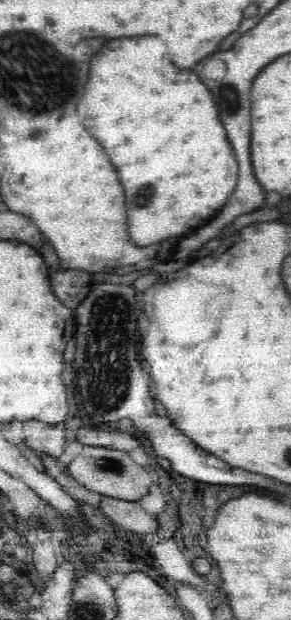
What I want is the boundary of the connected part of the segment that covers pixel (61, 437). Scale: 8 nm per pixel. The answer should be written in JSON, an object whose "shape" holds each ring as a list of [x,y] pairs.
{"shape":[[[31,419],[31,421],[25,422],[23,427],[25,427],[27,445],[33,448],[38,455],[39,453],[47,453],[56,459],[61,457],[66,444],[65,421],[49,426],[41,421]]]}

